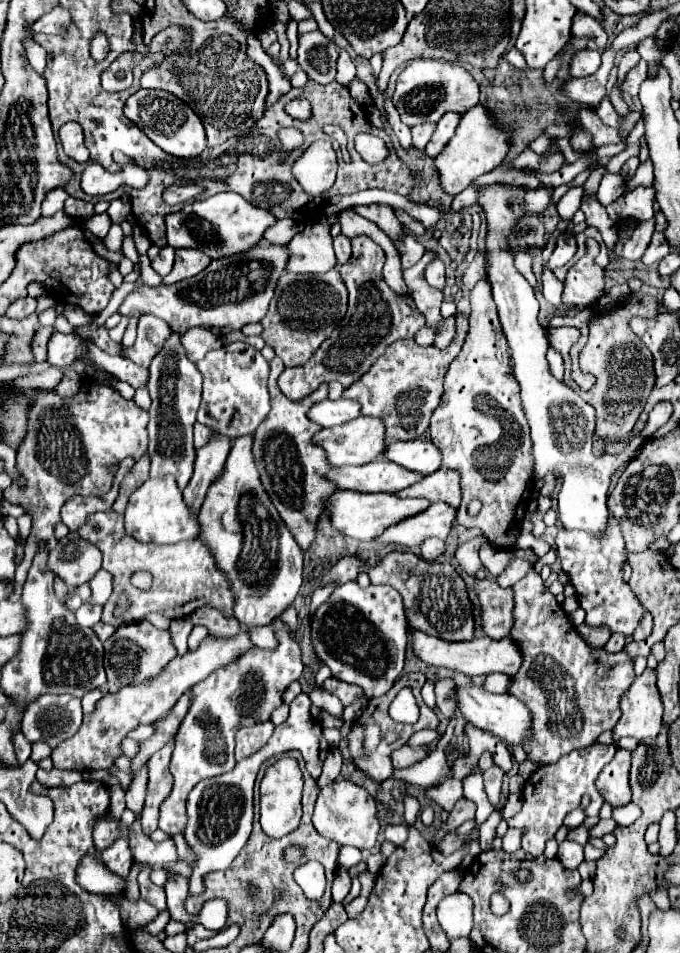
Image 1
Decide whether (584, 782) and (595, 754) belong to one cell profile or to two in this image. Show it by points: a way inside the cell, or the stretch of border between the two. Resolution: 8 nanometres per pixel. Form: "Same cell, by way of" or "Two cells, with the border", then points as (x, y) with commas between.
Same cell, by way of (586, 782)

